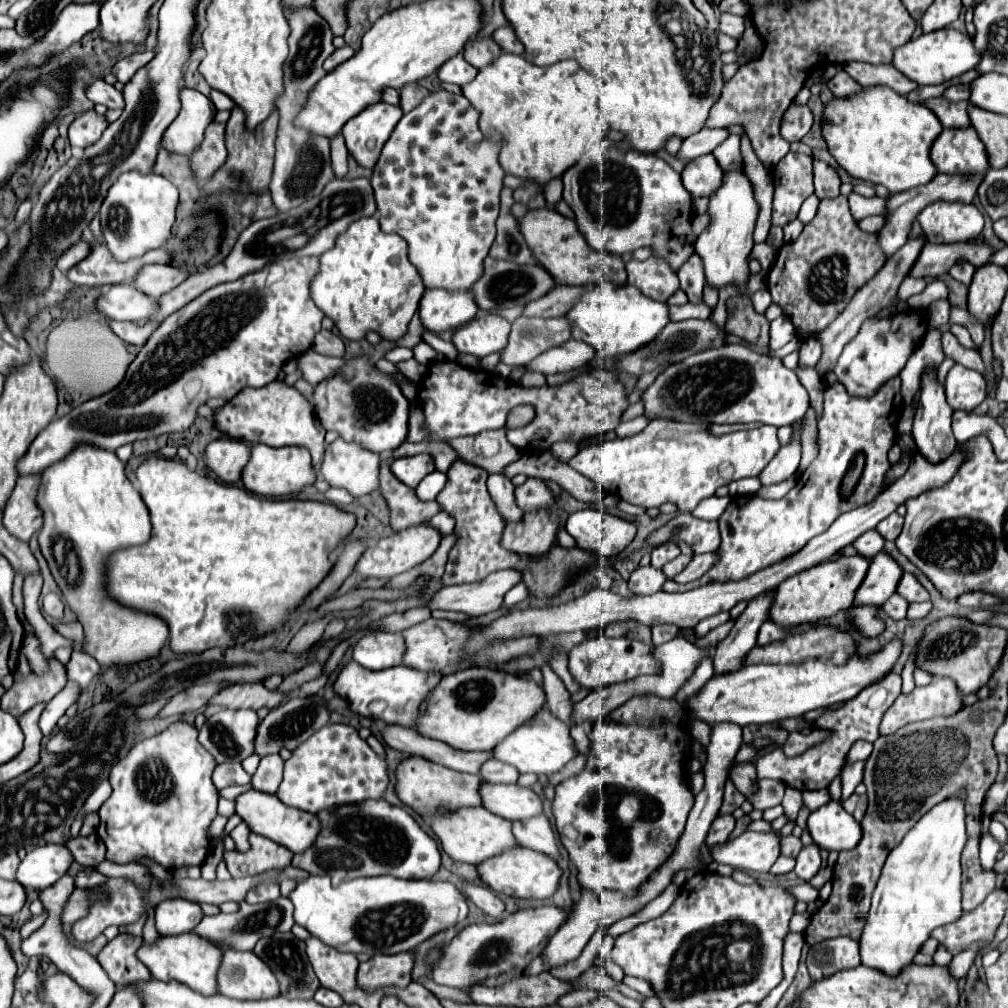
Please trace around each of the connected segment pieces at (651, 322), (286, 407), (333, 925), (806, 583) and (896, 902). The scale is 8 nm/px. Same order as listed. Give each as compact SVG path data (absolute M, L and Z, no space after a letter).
M603 282L585 292L565 316L571 324L573 340L591 344L599 358L615 358L651 342L669 322L667 304L655 302L631 284Z
M271 382L263 388L245 388L239 396L217 410L215 424L231 438L247 440L251 444L263 442L267 446L303 446L313 458L313 468L321 466L325 452L325 430L319 428L319 422L311 412L311 404L293 386L285 386L283 382Z
M307 876L289 894L295 906L293 918L311 936L339 952L399 954L419 946L433 934L467 918L469 904L451 882L399 880L393 876L351 878L331 882L331 876Z
M841 556L837 560L821 562L809 570L789 576L777 586L775 604L769 612L769 618L773 618L781 628L787 628L791 624L819 622L843 608L849 608L855 590L859 588L863 576L867 574L867 568L869 568L869 560L863 556Z
M961 788L933 806L903 836L899 846L889 852L859 940L863 964L887 974L897 974L903 966L913 962L913 956L933 928L961 918L961 852L967 844L965 794L967 790Z

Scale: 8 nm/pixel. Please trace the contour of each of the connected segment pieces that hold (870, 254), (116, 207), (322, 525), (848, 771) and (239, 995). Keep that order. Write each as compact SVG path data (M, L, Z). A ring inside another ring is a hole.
M847 196L821 200L817 216L803 228L795 242L787 242L769 272L769 292L773 302L781 304L791 322L805 332L819 332L831 324L849 304L859 288L863 288L885 264L875 234L863 232L853 220Z
M137 170L121 174L109 188L99 212L101 232L113 256L117 256L117 260L129 260L135 256L143 256L147 250L163 246L175 222L177 200L177 188L159 174L141 174Z
M147 456L137 468L137 480L139 480L141 500L145 502L145 506L151 514L153 532L151 532L151 538L149 538L147 544L115 550L111 556L107 556L107 562L105 562L105 592L107 592L109 598L119 602L121 606L159 616L163 622L167 622L169 632L171 632L169 634L171 650L179 652L179 654L203 652L203 650L209 650L209 648L215 648L215 646L231 648L235 644L243 644L243 640L253 640L255 636L263 636L263 632L267 632L267 630L271 632L271 628L275 628L275 624L281 624L289 616L291 608L295 608L327 576L327 572L331 570L329 554L337 548L337 544L355 526L355 516L335 508L333 504L311 502L311 500L273 500L273 498L265 498L265 496L247 492L243 488L227 486L227 484L221 484L213 478L191 472L191 470L187 470L187 466L181 460Z
M851 762L843 770L843 800L845 796L851 796L853 790L863 782L863 764L865 762Z
M225 952L219 994L235 1000L263 1000L281 996L281 988L271 968L253 952Z

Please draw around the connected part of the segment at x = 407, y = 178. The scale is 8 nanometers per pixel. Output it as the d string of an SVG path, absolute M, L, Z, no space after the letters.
M447 90L431 92L415 110L403 114L403 118L397 122L393 134L385 142L385 148L383 148L383 152L379 156L379 162L373 168L371 186L375 190L377 216L381 220L383 232L395 232L407 242L409 260L421 270L425 288L459 290L459 288L471 288L475 284L475 280L479 280L479 276L483 274L483 258L489 254L489 248L491 248L491 244L495 240L495 220L499 216L499 194L503 190L503 178L505 178L505 170L499 164L499 146L495 142L487 140L487 136L479 128L479 110L473 104L469 104L463 94L453 94L453 92L447 92Z

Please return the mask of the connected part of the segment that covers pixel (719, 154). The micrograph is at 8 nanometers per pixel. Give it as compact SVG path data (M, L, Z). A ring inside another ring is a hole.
M729 134L725 142L721 142L715 148L715 158L721 164L721 168L731 168L741 162L741 152L739 152L739 134Z

